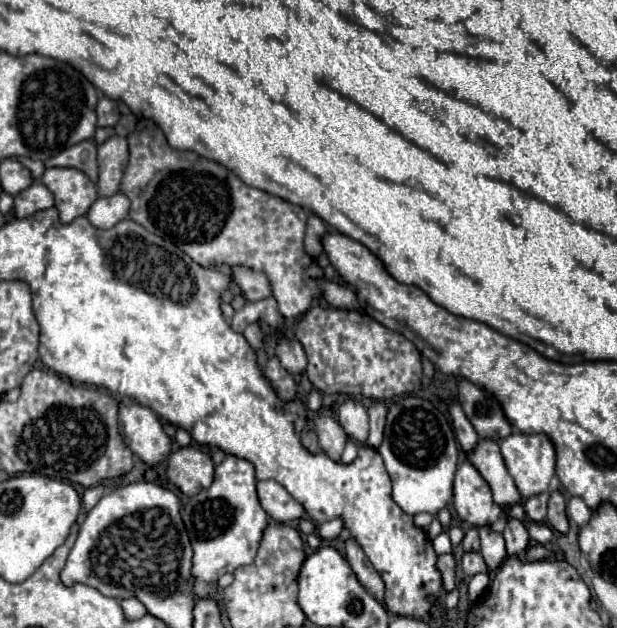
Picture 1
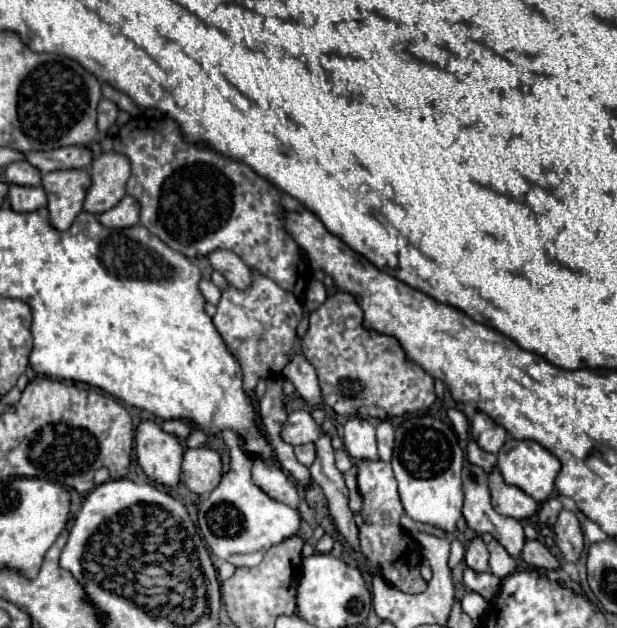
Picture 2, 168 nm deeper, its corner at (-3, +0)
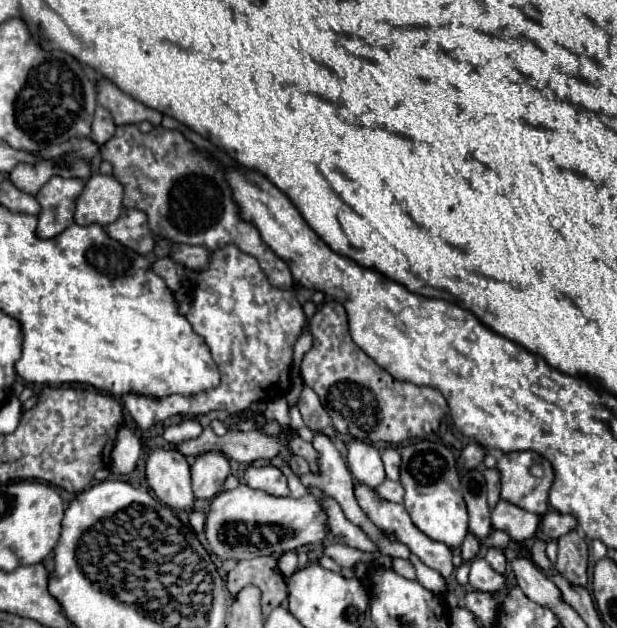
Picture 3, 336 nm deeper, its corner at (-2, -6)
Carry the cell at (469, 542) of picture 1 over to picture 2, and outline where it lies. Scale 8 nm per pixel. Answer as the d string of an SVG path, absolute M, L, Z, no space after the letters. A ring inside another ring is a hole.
M475 538L471 542L471 546L467 548L465 562L475 572L487 572L489 570L489 552L487 552L487 546L483 544L481 538Z

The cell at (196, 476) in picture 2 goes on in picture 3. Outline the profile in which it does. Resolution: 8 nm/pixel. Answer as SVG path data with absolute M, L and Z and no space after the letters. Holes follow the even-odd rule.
M206 452L196 456L196 462L190 466L190 474L194 496L210 500L220 492L226 476L230 474L230 464L222 452Z

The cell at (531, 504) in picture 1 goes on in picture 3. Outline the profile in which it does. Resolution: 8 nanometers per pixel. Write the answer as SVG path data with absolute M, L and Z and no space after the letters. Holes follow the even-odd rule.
M548 510L544 516L542 516L542 534L546 538L560 538L562 534L570 532L574 526L576 526L576 520L570 516L570 514L560 514L558 510Z

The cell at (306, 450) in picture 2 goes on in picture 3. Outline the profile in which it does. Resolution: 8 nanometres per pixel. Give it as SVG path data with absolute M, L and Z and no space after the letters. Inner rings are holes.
M290 456L290 468L292 468L292 472L296 474L296 476L302 476L302 474L306 474L306 472L310 472L310 468L308 468L308 462L302 458L302 456Z

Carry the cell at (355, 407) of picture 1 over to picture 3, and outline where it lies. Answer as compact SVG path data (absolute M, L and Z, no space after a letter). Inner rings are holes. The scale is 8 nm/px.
M352 438L348 442L348 468L352 476L366 486L378 486L386 474L380 460L378 448L374 448L370 442L362 442L358 438Z

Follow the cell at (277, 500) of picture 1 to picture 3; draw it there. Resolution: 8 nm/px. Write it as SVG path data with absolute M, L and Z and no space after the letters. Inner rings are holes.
M248 466L244 472L244 478L246 478L246 484L254 490L262 490L272 496L290 496L286 476L274 466L268 466L268 468Z

